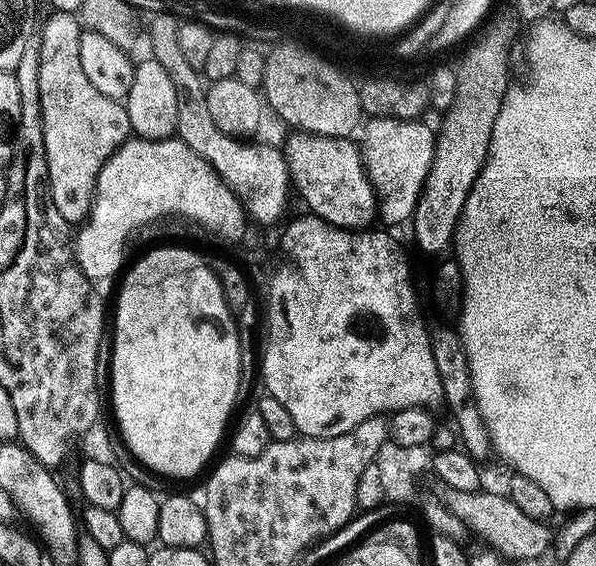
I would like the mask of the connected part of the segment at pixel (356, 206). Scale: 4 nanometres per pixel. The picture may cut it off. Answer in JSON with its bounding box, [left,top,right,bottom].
[284,132,376,228]

